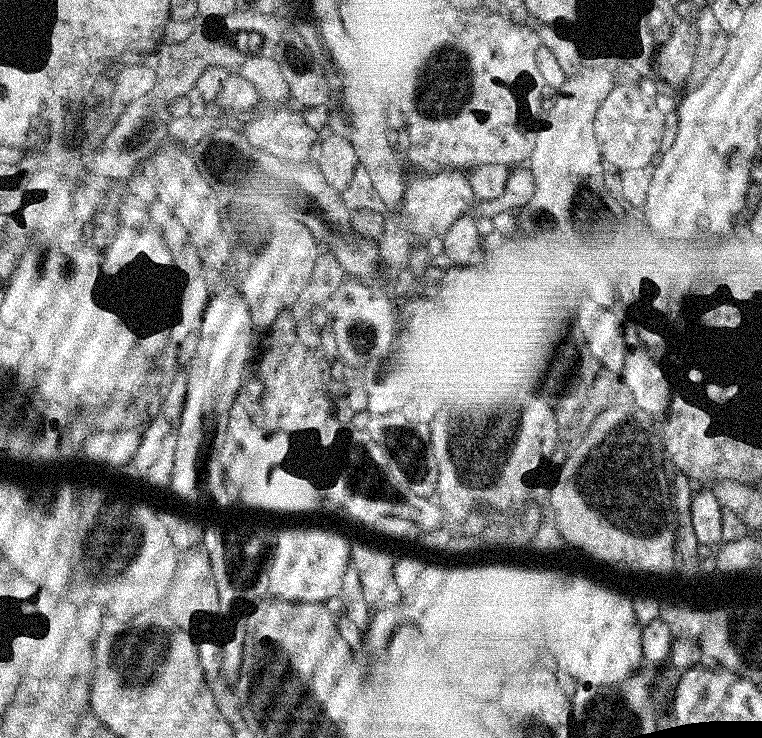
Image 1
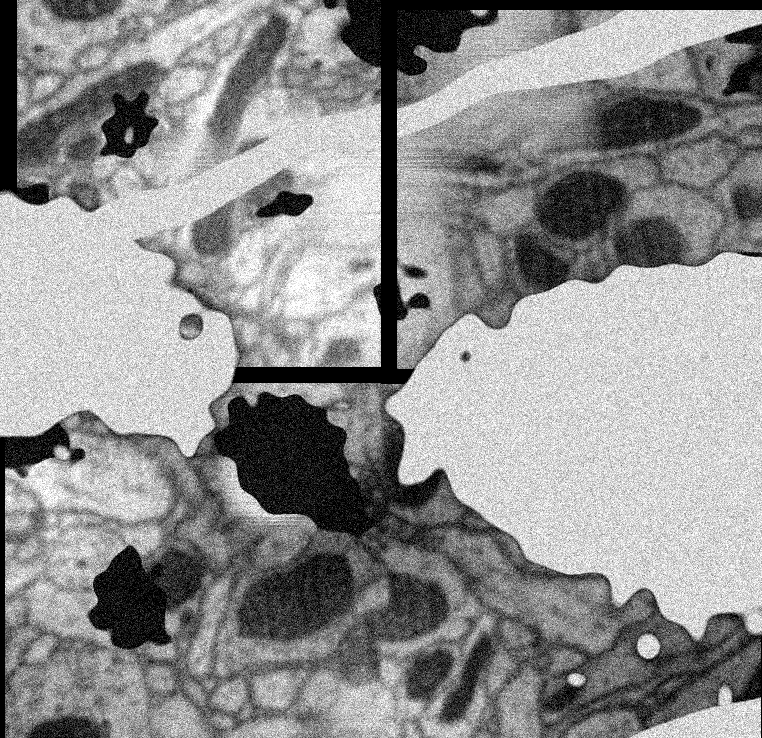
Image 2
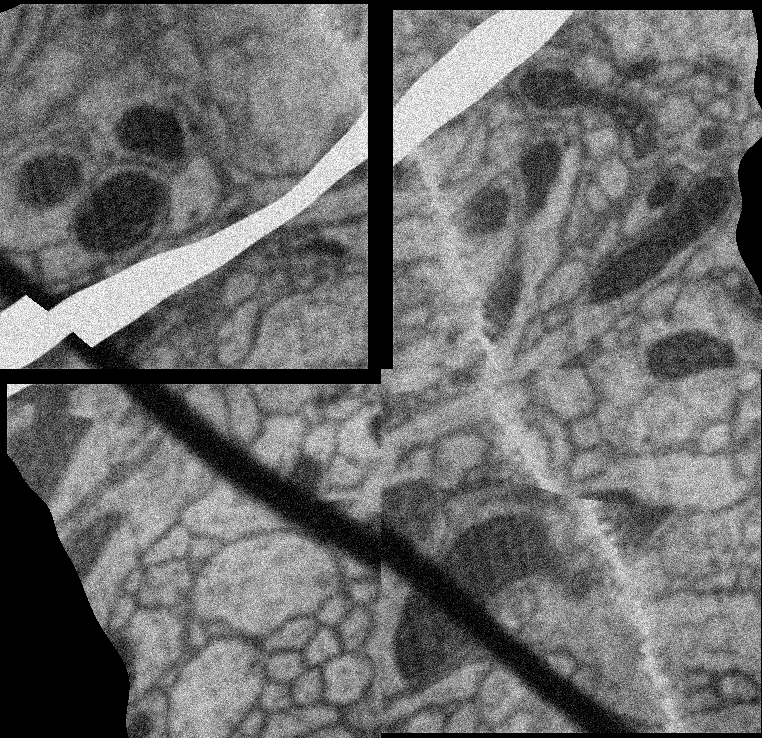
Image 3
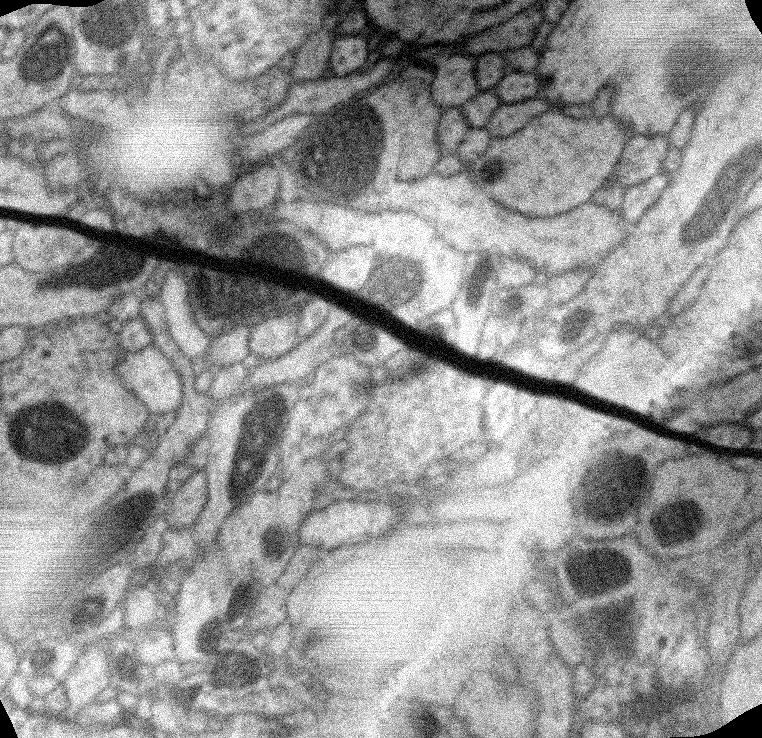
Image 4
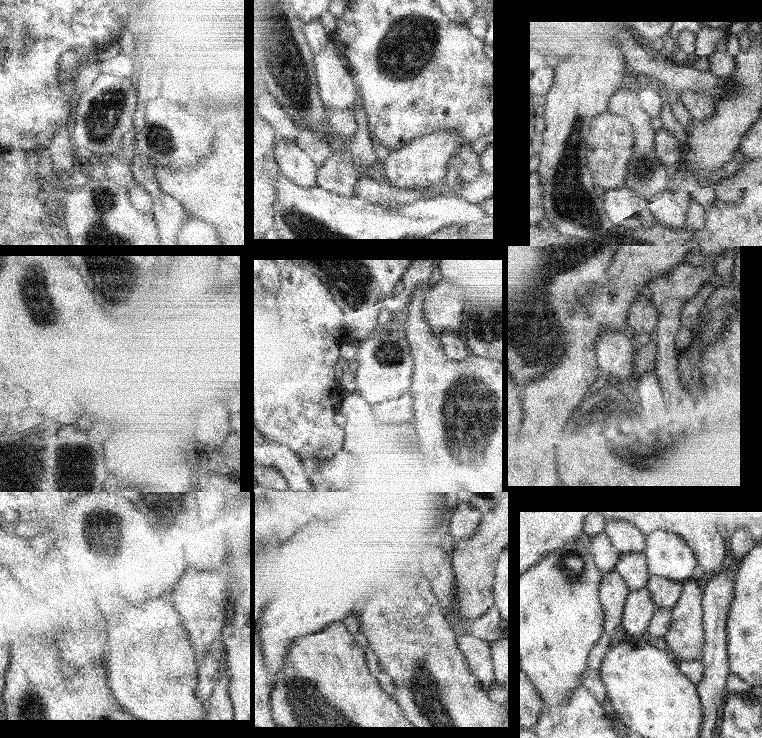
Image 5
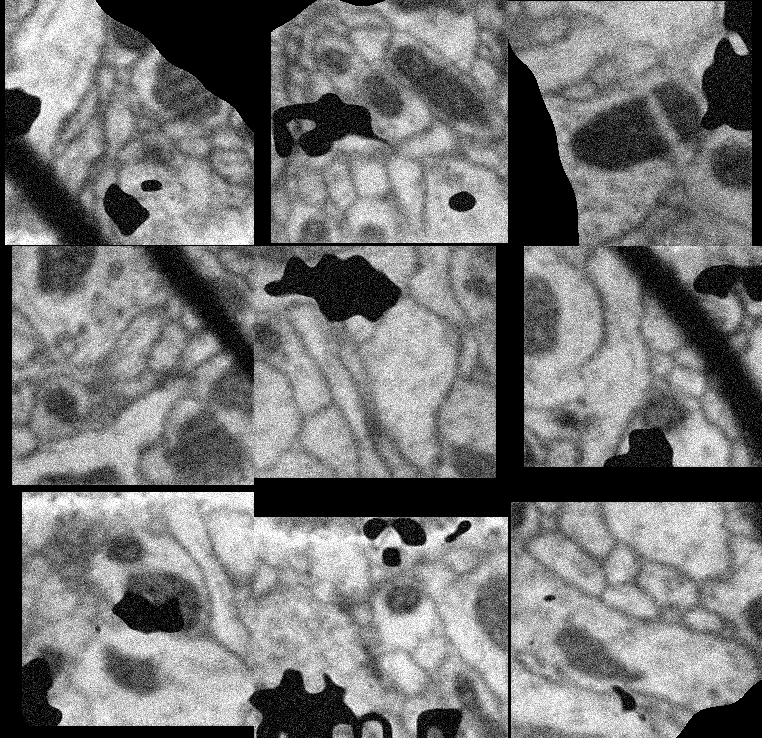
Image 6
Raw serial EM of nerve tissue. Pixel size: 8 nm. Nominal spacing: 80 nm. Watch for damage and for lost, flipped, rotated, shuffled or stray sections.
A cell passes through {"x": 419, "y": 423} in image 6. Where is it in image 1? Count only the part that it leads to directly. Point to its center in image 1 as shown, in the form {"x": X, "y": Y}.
{"x": 314, "y": 557}

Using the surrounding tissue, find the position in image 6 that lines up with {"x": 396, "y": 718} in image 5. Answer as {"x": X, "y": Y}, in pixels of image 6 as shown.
{"x": 580, "y": 696}

